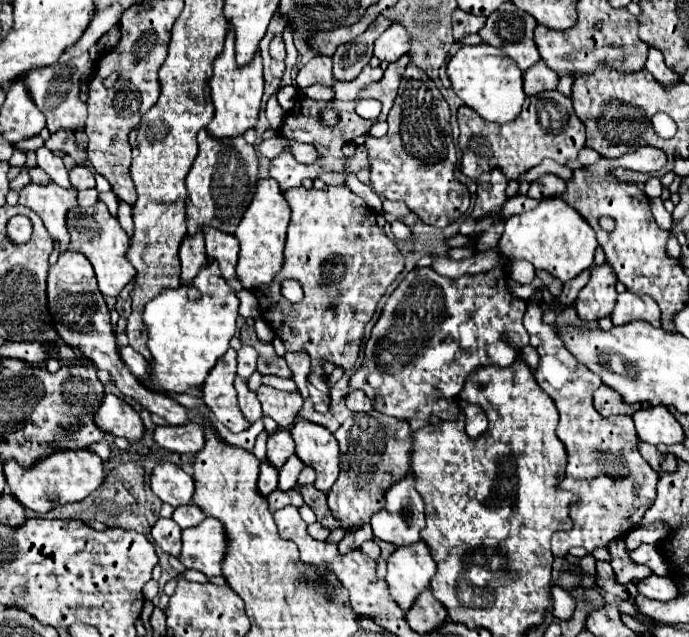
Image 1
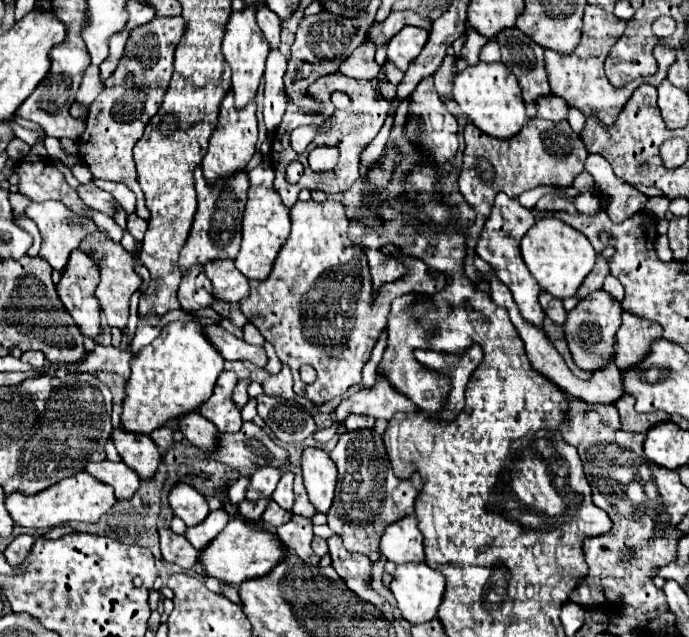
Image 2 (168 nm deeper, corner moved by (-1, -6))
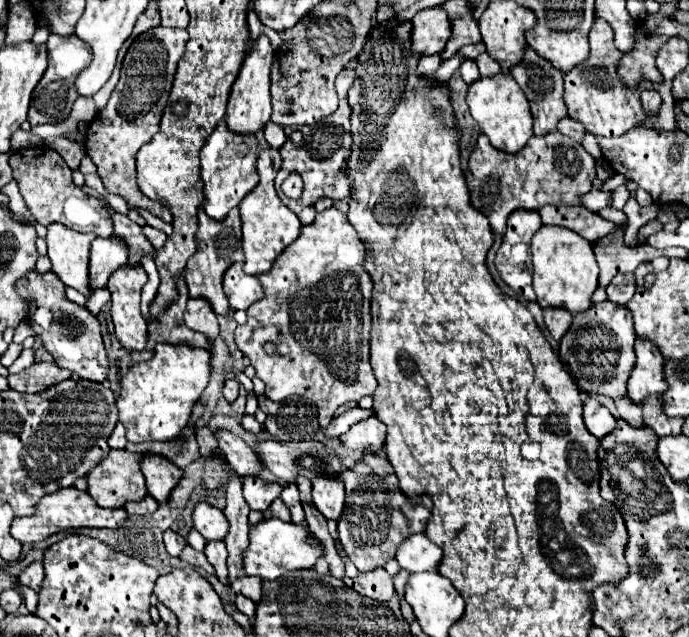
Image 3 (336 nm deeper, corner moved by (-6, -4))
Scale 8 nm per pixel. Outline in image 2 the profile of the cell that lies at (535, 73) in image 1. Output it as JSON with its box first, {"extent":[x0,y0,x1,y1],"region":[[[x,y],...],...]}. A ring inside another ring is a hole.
{"extent":[536,96,568,122],"region":[[[558,96],[540,98],[538,104],[536,104],[536,110],[538,110],[538,118],[552,120],[552,122],[562,122],[568,116],[568,106]]]}

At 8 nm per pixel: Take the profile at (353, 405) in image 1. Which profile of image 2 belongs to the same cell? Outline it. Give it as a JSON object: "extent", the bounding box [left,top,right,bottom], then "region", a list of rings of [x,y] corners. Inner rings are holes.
{"extent":[344,414,374,432],"region":[[[352,414],[352,416],[348,416],[348,418],[344,420],[344,426],[346,426],[348,432],[350,432],[350,430],[362,430],[362,428],[374,428],[374,418]]]}

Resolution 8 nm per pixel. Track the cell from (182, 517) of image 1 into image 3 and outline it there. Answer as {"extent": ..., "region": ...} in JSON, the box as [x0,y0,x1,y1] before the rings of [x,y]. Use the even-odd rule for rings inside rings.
{"extent":[205,540,227,584],"region":[[[209,540],[209,542],[205,544],[205,556],[207,556],[207,560],[213,564],[217,578],[219,578],[223,584],[227,584],[227,566],[225,566],[227,548],[225,548],[223,540]]]}

